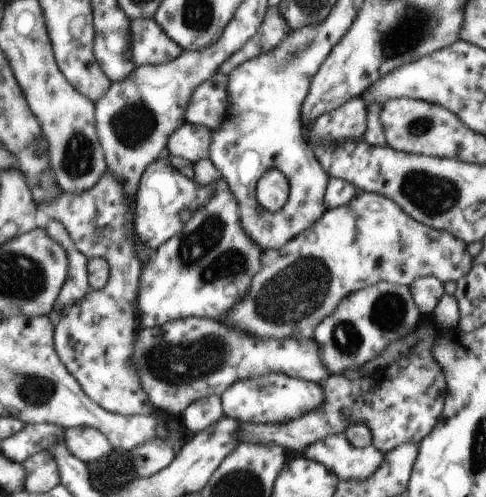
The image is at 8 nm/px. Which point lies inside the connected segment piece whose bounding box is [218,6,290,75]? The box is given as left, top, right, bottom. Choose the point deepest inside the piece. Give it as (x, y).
(274, 29)

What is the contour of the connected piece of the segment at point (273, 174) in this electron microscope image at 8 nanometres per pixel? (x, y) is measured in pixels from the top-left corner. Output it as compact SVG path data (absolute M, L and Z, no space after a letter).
M268 170L258 183L258 202L268 210L275 210L287 204L289 181L280 170Z

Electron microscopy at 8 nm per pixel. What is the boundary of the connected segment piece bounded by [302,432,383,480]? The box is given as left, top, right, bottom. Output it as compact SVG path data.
M345 432L327 435L302 451L303 457L324 464L340 480L368 479L383 462L383 453L374 445L354 447L346 439Z

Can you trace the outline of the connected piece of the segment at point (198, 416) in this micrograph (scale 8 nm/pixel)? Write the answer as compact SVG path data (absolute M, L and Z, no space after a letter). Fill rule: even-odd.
M218 395L208 399L196 400L180 417L180 424L192 432L202 433L205 429L216 425L223 418L223 407Z

